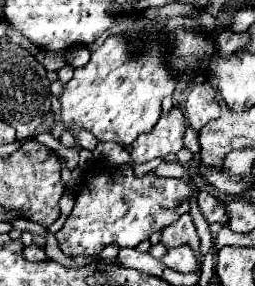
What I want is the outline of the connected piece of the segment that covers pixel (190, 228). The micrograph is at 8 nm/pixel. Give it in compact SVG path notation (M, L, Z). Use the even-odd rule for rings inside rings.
M183 214L183 218L179 218L177 222L173 222L171 226L167 226L167 230L163 230L163 244L171 246L171 244L189 244L197 256L199 262L199 236L195 232L191 214Z

